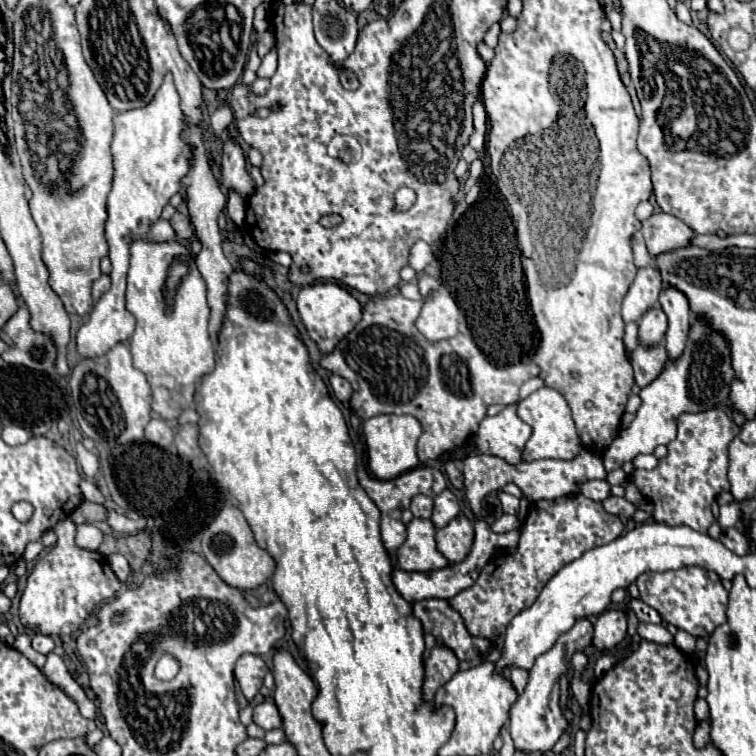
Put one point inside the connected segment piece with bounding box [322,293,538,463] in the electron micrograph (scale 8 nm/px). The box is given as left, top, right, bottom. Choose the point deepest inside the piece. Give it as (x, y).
(448, 386)

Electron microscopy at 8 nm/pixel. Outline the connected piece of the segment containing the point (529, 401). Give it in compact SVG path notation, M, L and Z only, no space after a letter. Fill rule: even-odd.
M540 387L536 393L518 403L518 417L532 427L532 437L528 439L522 461L538 461L538 459L574 459L582 451L582 443L578 439L572 413L564 397L548 387Z

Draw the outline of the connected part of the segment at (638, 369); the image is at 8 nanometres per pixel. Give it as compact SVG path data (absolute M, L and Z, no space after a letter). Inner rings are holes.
M638 345L636 351L630 355L630 361L632 361L636 385L646 387L662 373L664 365L668 363L666 347L664 345L656 345L656 347Z

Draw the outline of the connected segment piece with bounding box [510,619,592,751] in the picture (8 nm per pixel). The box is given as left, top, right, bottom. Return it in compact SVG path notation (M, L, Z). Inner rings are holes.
M580 619L570 631L558 637L558 641L548 653L536 659L534 667L530 669L528 685L522 697L518 697L518 701L510 709L510 737L514 741L516 751L550 751L560 739L560 735L566 731L566 719L558 705L560 697L558 679L562 673L568 671L568 661L572 653L582 651L590 643L592 643L592 623L588 619Z

